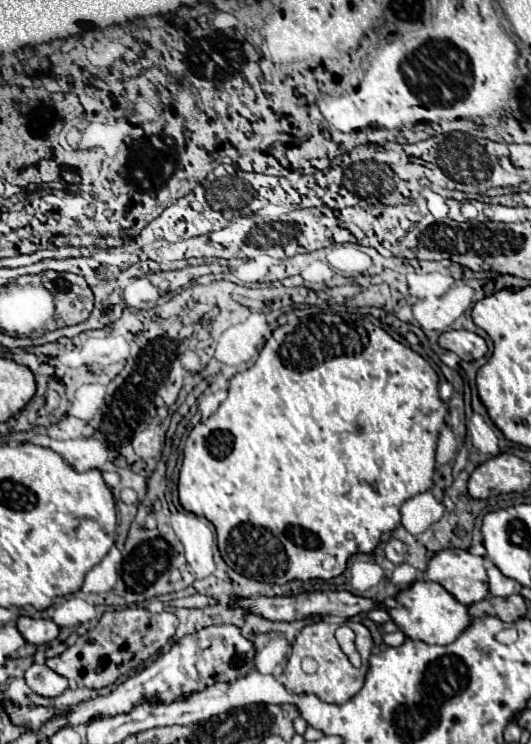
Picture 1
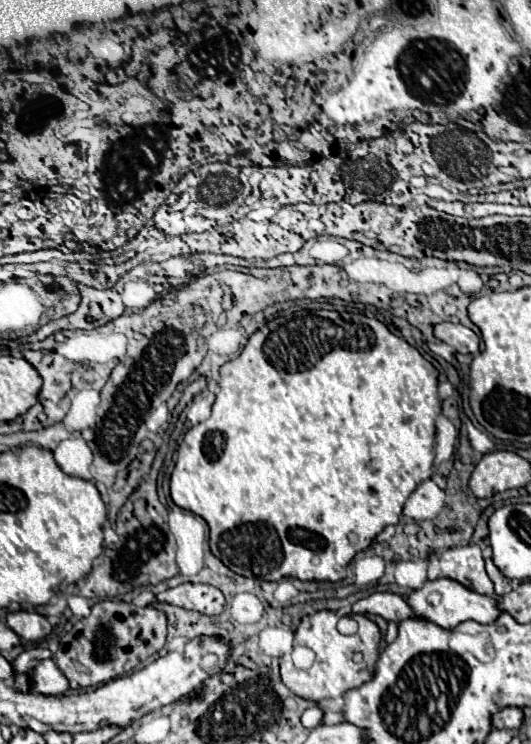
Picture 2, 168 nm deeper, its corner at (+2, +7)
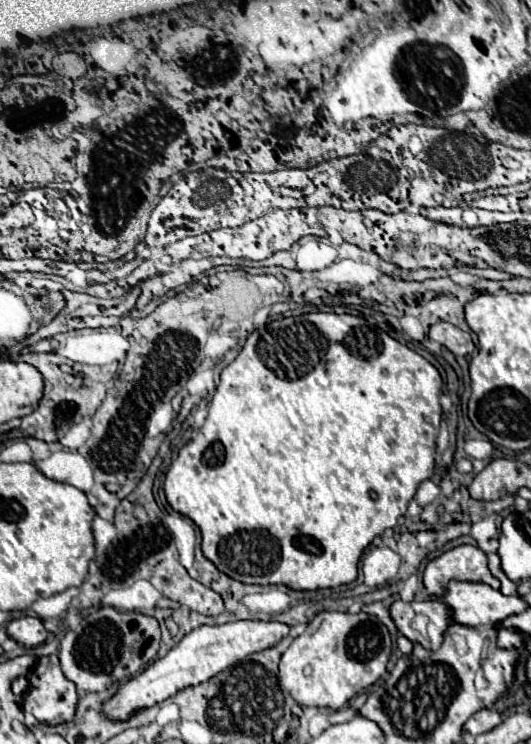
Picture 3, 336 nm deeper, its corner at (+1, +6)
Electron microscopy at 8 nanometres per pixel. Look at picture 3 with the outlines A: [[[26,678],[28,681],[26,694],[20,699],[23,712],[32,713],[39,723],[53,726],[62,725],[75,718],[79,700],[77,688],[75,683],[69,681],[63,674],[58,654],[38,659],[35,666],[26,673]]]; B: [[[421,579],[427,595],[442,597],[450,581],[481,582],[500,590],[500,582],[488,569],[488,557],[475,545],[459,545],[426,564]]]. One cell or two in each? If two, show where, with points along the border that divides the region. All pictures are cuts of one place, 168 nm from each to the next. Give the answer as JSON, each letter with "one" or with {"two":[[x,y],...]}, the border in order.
{"A":"one","B":"one"}

